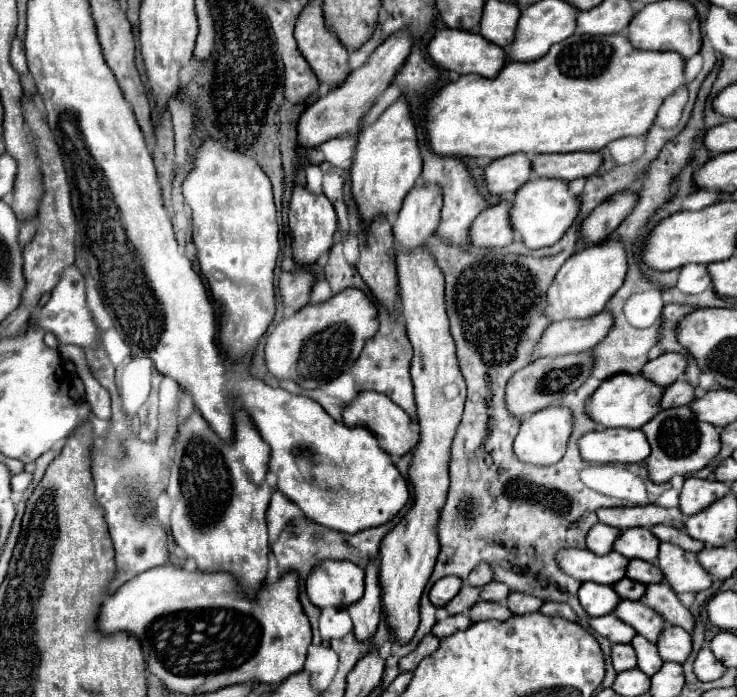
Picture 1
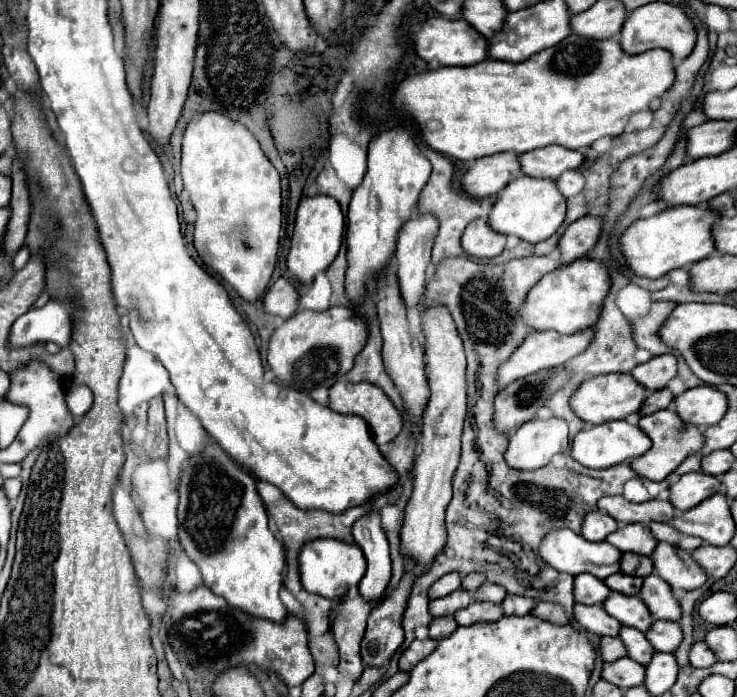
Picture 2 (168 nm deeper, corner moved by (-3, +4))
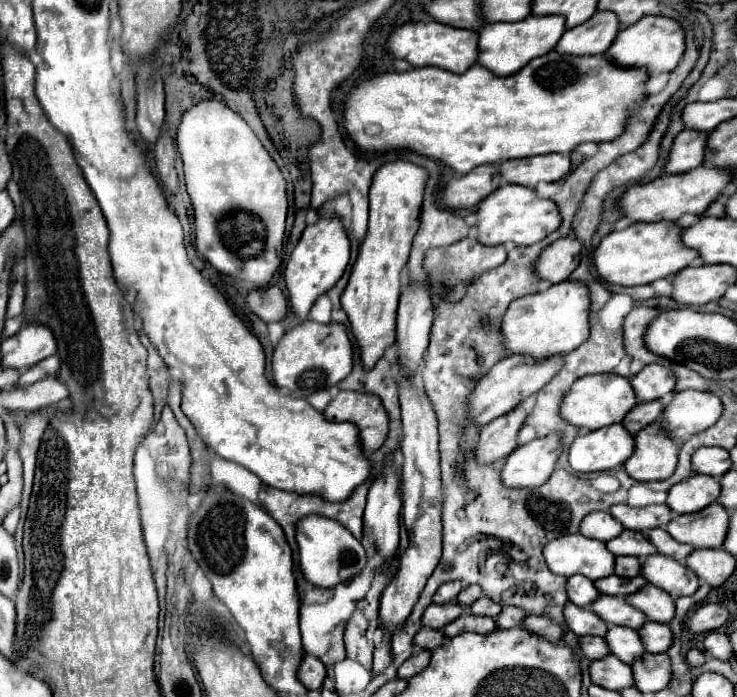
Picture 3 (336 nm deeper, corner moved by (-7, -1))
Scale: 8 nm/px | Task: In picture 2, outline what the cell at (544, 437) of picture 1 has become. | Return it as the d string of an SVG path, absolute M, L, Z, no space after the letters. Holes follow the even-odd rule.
M563 418L529 420L511 432L505 460L511 468L535 470L547 466L567 446L567 422Z

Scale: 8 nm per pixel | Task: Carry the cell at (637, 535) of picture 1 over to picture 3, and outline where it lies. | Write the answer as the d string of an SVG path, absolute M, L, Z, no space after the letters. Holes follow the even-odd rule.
M623 531L619 537L607 541L607 549L613 555L633 555L633 557L647 557L655 551L655 547L651 545L651 541L647 541L647 537L639 531Z

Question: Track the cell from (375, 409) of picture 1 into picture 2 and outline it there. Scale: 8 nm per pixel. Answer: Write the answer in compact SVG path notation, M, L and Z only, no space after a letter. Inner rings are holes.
M343 380L335 382L329 390L329 408L339 414L361 416L369 424L373 440L379 442L379 446L393 442L399 436L399 432L403 430L403 418L401 418L399 410L393 406L393 402L387 398L387 394L381 388L377 388L369 382L359 382L359 384L343 382ZM377 436L379 436L379 440L377 440Z

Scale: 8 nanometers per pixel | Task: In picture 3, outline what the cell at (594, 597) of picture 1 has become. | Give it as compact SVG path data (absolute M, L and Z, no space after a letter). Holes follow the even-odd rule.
M573 575L567 579L567 597L579 605L579 607L589 607L593 603L593 599L599 595L599 591L595 589L593 581L589 581L583 575Z

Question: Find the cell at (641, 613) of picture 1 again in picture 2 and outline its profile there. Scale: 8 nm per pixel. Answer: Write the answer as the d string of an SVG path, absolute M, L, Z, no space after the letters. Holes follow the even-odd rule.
M611 592L609 600L605 600L603 608L613 618L617 618L621 624L637 628L641 632L647 632L653 624L653 616L639 596L623 596L623 594Z

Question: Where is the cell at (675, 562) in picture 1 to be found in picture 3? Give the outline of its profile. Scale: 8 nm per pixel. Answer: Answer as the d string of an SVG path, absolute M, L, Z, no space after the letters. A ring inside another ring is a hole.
M653 553L641 559L641 577L667 591L671 597L683 597L687 593L695 593L699 587L699 579L691 569L673 557L663 557L661 553Z

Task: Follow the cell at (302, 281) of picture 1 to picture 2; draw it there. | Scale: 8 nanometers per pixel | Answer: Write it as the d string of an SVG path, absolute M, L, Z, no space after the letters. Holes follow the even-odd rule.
M279 278L263 296L265 312L289 318L299 306L299 290L287 278Z

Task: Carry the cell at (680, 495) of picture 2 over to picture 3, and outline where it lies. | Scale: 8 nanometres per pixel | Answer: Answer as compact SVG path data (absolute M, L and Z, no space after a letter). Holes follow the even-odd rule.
M691 475L689 479L673 485L669 489L667 505L671 507L673 513L685 515L685 513L695 513L709 503L713 503L719 495L719 481L711 475Z

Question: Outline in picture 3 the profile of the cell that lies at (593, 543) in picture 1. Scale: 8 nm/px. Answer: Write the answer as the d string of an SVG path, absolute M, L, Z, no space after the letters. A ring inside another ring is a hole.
M593 511L581 521L581 533L585 537L597 539L597 541L611 541L623 531L623 525L615 521L607 511Z

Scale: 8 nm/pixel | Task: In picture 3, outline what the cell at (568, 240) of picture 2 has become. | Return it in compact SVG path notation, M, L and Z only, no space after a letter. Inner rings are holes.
M573 237L557 239L547 249L541 251L533 271L541 281L549 281L551 285L561 283L569 279L569 275L577 267L579 251L581 251L581 243L577 239Z

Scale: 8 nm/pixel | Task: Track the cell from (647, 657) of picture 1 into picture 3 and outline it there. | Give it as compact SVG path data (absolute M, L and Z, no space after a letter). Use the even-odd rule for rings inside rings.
M613 625L613 627L609 627L609 631L603 639L607 641L611 655L615 655L617 659L621 659L623 663L629 663L629 665L631 665L631 661L635 661L635 657L641 657L645 653L643 643L639 641L639 633L635 629Z

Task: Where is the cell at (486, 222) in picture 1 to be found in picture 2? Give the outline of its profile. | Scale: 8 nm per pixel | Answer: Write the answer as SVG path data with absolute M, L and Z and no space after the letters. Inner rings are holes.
M477 218L465 228L461 244L463 244L465 252L471 256L493 258L493 256L499 256L503 252L505 240L507 240L507 236L495 232L489 226L487 218Z

